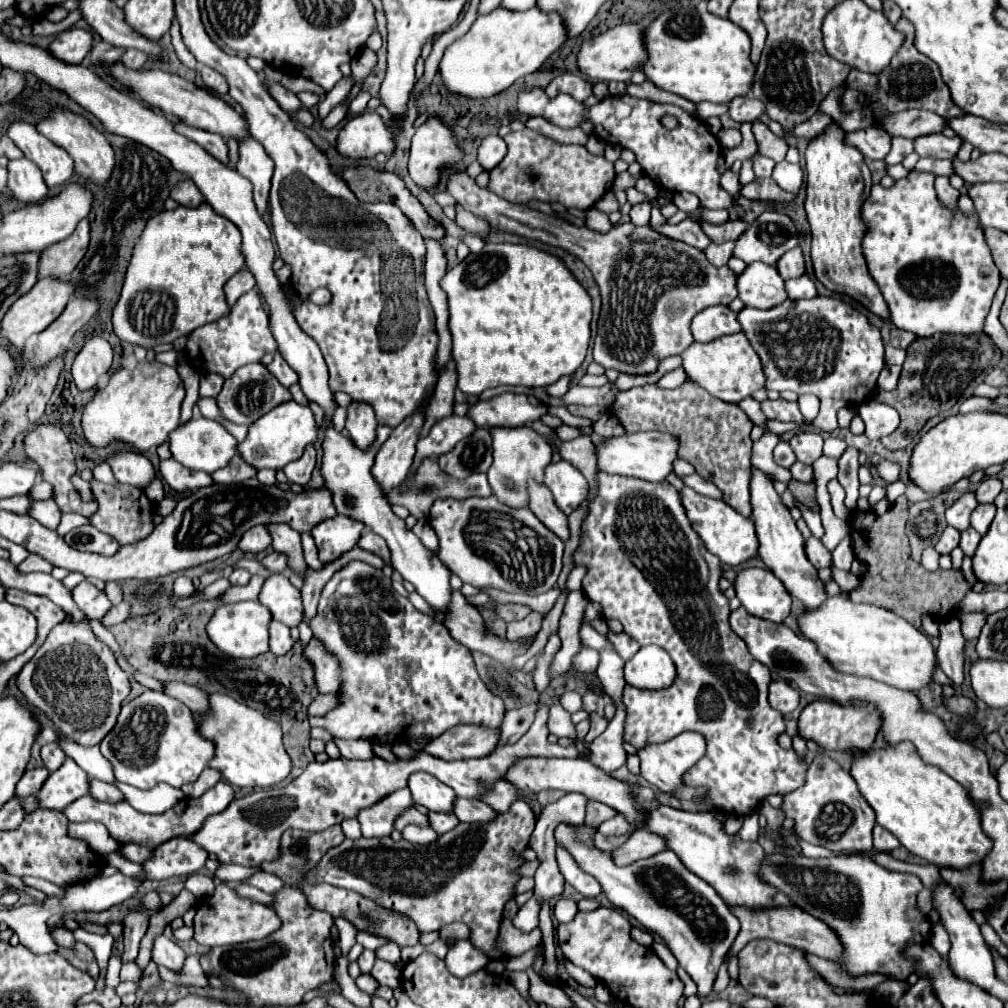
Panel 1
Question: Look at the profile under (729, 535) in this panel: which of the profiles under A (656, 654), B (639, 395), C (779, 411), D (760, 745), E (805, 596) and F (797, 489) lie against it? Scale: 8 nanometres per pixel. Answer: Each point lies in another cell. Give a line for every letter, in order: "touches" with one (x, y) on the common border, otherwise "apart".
A: apart
B: touches (735, 509)
C: apart
D: touches (697, 533)
E: touches (756, 535)
F: apart

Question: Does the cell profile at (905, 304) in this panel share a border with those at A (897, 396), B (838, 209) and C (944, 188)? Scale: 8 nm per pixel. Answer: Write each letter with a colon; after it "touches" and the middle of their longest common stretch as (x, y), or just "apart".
A: touches (950, 333)
B: touches (864, 256)
C: touches (938, 198)

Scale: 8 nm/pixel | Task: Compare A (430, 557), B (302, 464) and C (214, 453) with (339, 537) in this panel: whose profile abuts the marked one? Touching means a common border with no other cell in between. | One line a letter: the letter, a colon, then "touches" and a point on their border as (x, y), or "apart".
A: touches (353, 518)
B: apart
C: apart

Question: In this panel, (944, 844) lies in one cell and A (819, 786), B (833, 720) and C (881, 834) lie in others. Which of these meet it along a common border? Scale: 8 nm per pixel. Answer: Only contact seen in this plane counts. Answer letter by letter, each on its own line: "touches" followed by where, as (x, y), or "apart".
A: touches (863, 796)
B: touches (863, 751)
C: touches (890, 832)

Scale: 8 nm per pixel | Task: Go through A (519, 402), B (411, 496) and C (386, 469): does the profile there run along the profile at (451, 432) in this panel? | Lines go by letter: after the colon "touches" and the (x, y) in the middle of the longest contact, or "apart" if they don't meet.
A: touches (472, 420)
B: touches (427, 457)
C: touches (415, 450)

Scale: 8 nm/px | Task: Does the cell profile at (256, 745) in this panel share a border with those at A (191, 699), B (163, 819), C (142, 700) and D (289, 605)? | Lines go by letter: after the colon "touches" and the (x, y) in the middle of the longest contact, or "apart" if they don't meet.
A: touches (210, 707)
B: touches (227, 782)
C: touches (206, 736)
D: apart

